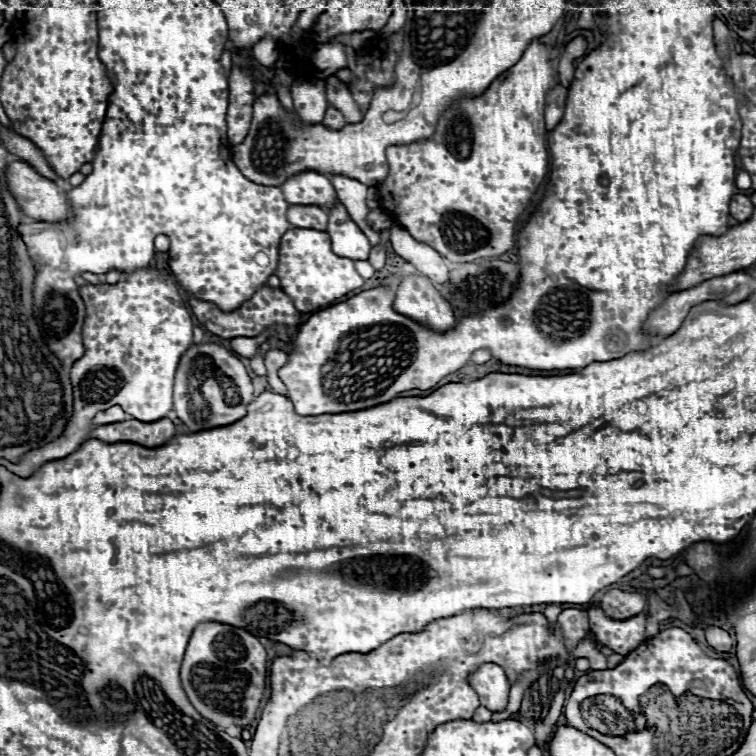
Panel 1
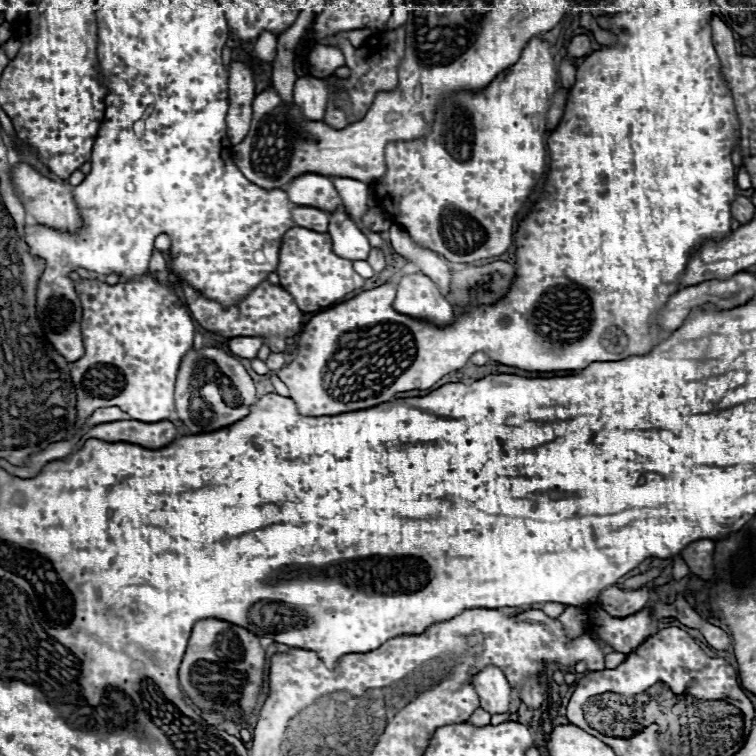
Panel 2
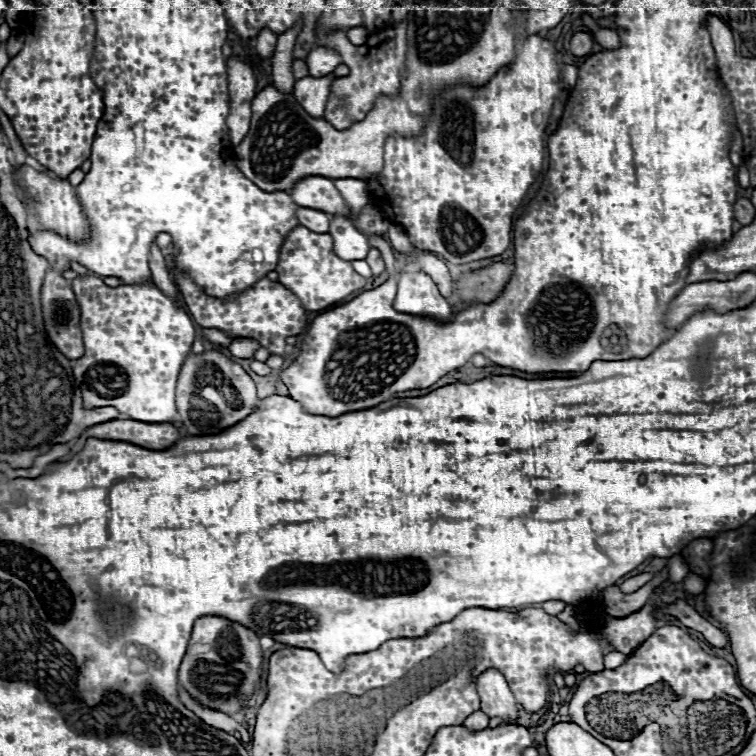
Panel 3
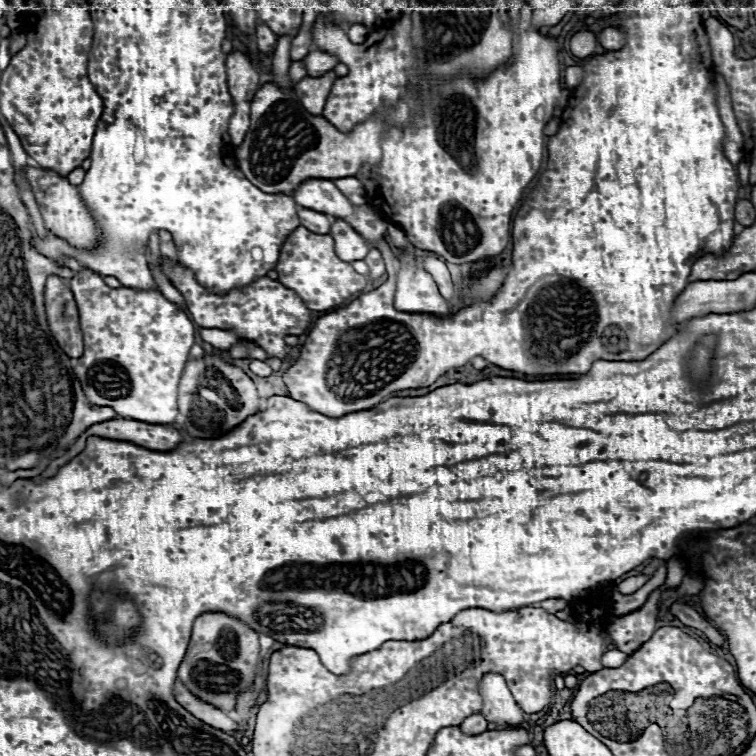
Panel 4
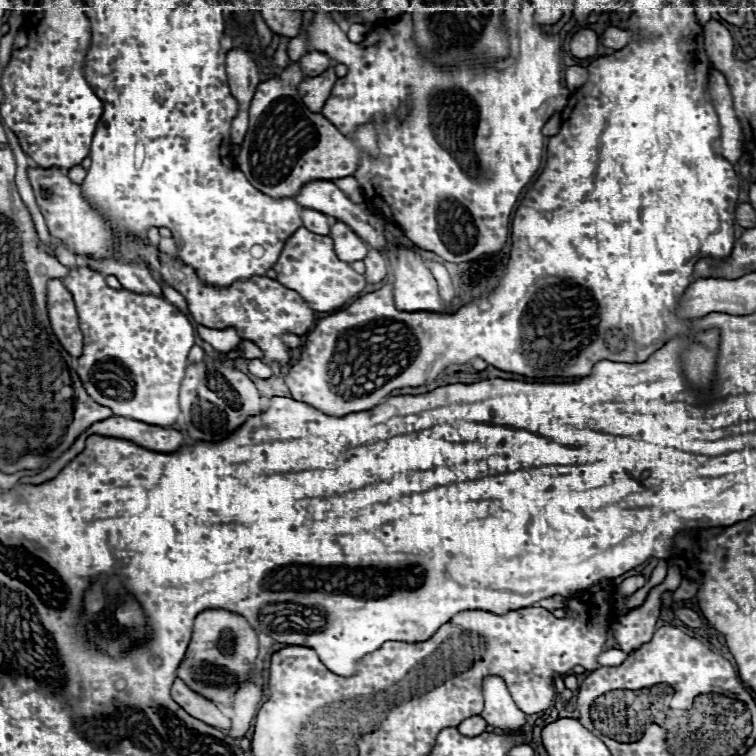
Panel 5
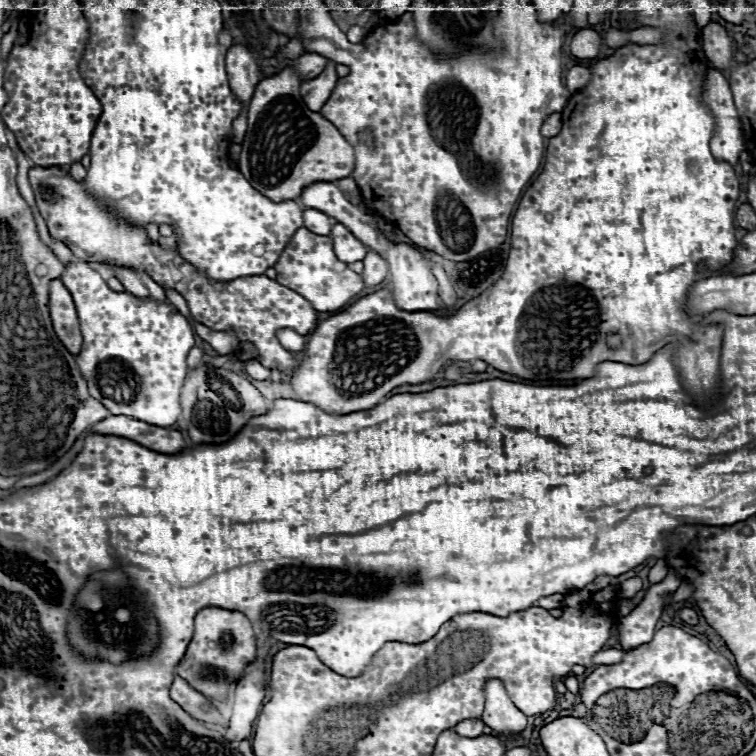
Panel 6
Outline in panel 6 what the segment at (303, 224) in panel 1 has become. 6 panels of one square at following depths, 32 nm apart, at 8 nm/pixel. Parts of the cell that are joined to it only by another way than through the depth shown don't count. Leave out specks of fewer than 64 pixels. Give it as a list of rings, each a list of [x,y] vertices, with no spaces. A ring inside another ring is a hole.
[[[304,210],[302,212],[302,218],[304,218],[304,226],[314,232],[314,234],[320,234],[320,236],[328,236],[330,234],[330,228],[332,228],[332,218],[318,212],[318,210]]]

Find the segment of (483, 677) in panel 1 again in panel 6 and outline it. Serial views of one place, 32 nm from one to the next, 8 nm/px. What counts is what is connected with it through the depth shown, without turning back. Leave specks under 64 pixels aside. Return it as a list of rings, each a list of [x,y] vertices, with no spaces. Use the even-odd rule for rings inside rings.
[[[496,678],[486,682],[486,708],[482,720],[494,730],[498,736],[514,738],[526,728],[526,716],[512,704],[510,696],[504,690],[504,684]]]

